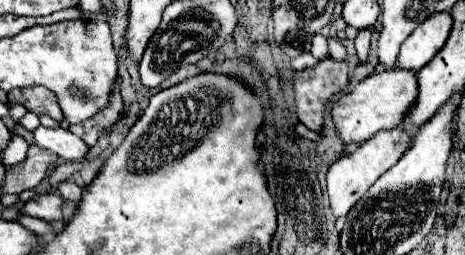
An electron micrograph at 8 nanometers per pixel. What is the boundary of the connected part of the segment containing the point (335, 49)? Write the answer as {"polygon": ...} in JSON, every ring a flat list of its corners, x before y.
{"polygon":[[328,37,328,45,330,45,330,57,332,57,332,59,338,59,338,61,346,59,346,47,344,47,338,39]]}

